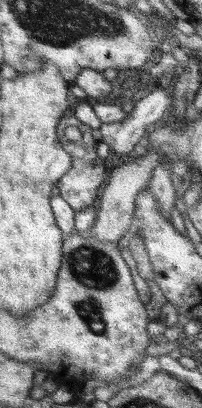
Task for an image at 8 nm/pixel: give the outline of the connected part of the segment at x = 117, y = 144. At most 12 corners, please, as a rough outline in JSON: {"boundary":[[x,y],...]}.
{"boundary":[[157,86],[121,122],[100,126],[118,159],[172,109],[172,93]]}

